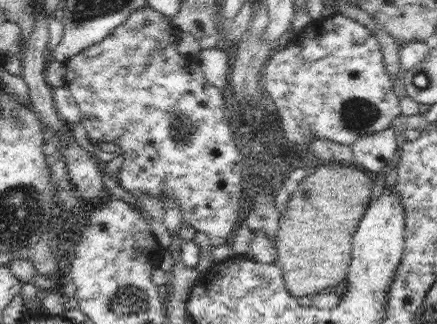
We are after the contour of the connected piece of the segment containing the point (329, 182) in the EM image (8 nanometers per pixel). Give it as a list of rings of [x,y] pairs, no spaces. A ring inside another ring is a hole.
[[[340,161],[319,165],[309,171],[298,184],[291,186],[289,201],[285,212],[280,216],[274,240],[278,254],[277,261],[283,270],[285,284],[294,297],[314,295],[334,289],[343,283],[352,262],[353,236],[373,198],[373,186],[372,175]]]

